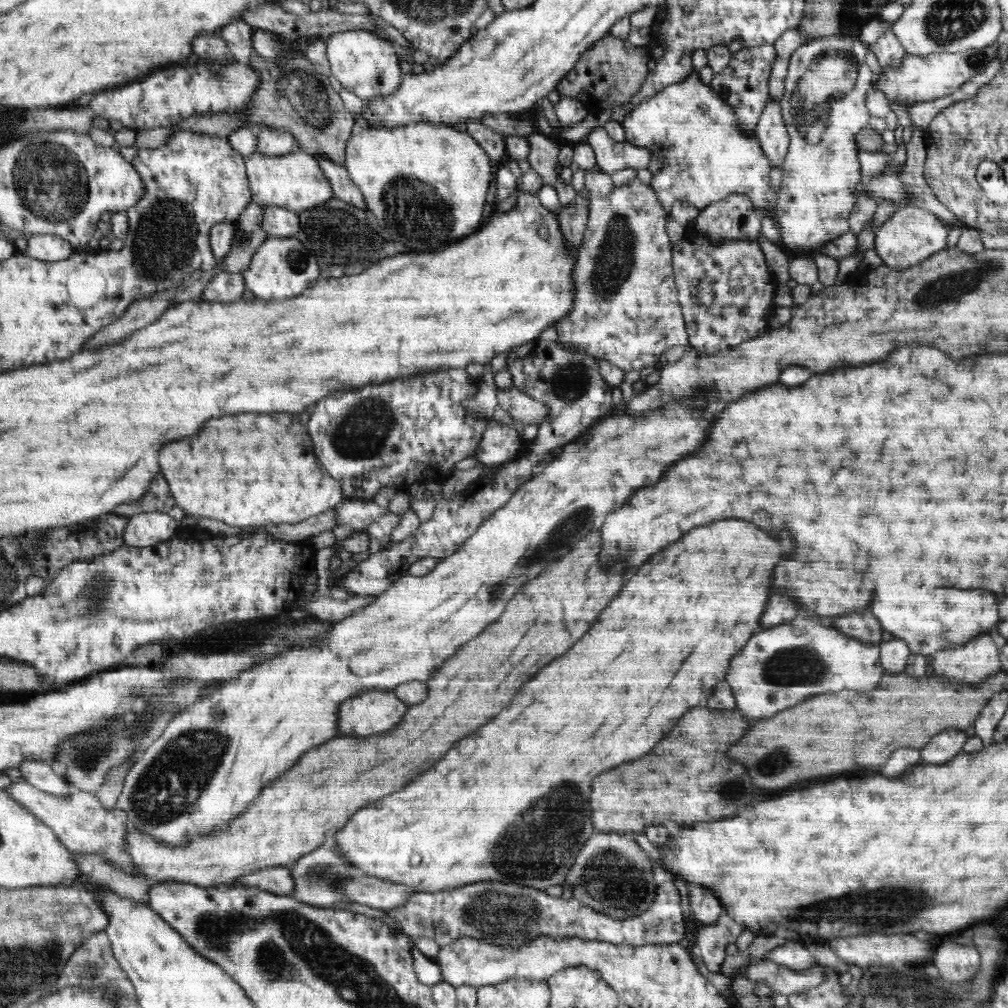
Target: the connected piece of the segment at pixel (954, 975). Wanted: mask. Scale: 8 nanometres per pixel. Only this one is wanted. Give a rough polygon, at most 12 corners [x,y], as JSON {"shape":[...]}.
{"shape":[[946,938],[930,963],[944,980],[975,977],[981,960],[976,947]]}

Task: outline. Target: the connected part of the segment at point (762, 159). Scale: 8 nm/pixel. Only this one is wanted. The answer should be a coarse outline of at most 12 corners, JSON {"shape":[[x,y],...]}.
{"shape":[[695,70],[641,102],[626,142],[664,161],[667,213],[750,197],[764,236],[773,167]]}

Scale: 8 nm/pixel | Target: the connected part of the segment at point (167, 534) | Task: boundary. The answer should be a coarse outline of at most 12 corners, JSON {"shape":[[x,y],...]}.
{"shape":[[168,513],[128,518],[126,546],[149,547],[174,536]]}

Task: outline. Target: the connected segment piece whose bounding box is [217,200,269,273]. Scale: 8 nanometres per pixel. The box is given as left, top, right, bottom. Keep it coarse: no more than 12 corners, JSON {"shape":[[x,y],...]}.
{"shape":[[250,200],[234,220],[234,246],[217,262],[243,273],[269,237],[264,207]]}

